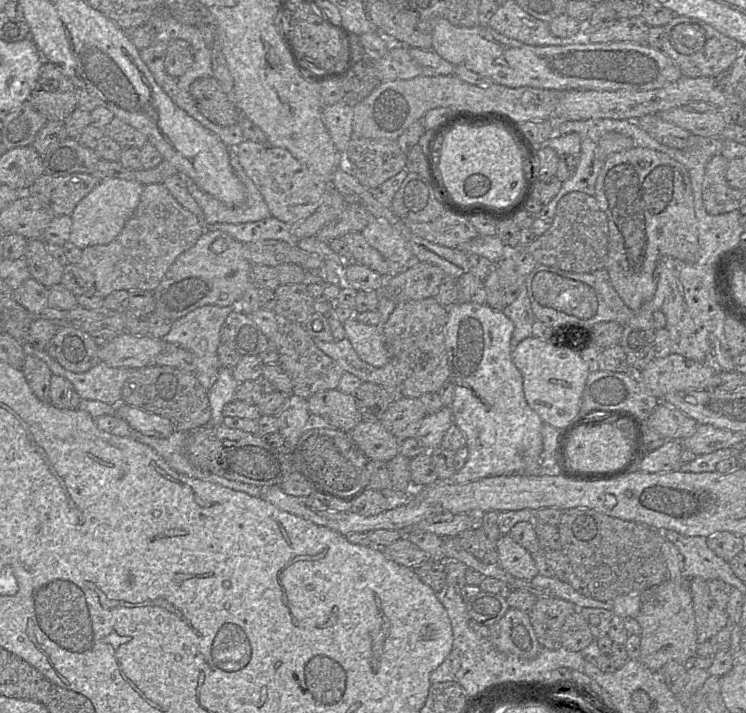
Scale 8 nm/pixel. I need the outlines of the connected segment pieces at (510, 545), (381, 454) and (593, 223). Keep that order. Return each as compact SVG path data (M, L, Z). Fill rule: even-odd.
M501 535L496 541L498 565L514 577L532 580L538 575L534 556L509 535Z
M362 420L349 434L370 460L388 462L400 454L402 441L399 441L381 421Z
M571 192L559 202L551 227L528 246L521 246L533 256L538 265L555 267L569 273L592 273L605 269L609 238L608 219L594 196Z

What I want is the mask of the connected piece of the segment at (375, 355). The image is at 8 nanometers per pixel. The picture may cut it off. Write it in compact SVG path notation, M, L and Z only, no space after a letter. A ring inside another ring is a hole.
M352 317L343 326L346 338L364 362L374 367L383 367L390 361L382 330L383 323L365 325Z

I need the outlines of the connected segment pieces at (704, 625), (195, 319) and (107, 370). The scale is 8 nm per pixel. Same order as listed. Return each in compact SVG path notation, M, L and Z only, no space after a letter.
M702 578L688 579L696 624L697 643L703 643L728 626L729 617L711 598L708 582Z
M207 305L188 313L186 316L172 322L171 329L161 340L170 346L178 346L189 351L195 360L193 373L201 386L209 390L217 381L221 365L217 350L220 341L220 331L228 315L237 307L218 307Z
M22 343L26 355L42 360L53 375L68 380L81 400L99 401L110 406L121 402L122 388L132 370L128 368L113 368L100 362L84 373L73 373L64 369L47 352L39 351L27 343Z

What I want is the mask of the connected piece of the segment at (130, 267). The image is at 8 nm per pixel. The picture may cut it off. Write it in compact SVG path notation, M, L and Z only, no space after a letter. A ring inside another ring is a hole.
M163 184L144 186L139 204L116 239L82 250L78 266L86 284L85 296L102 299L115 291L153 292L180 254L198 241L206 227L183 208Z

